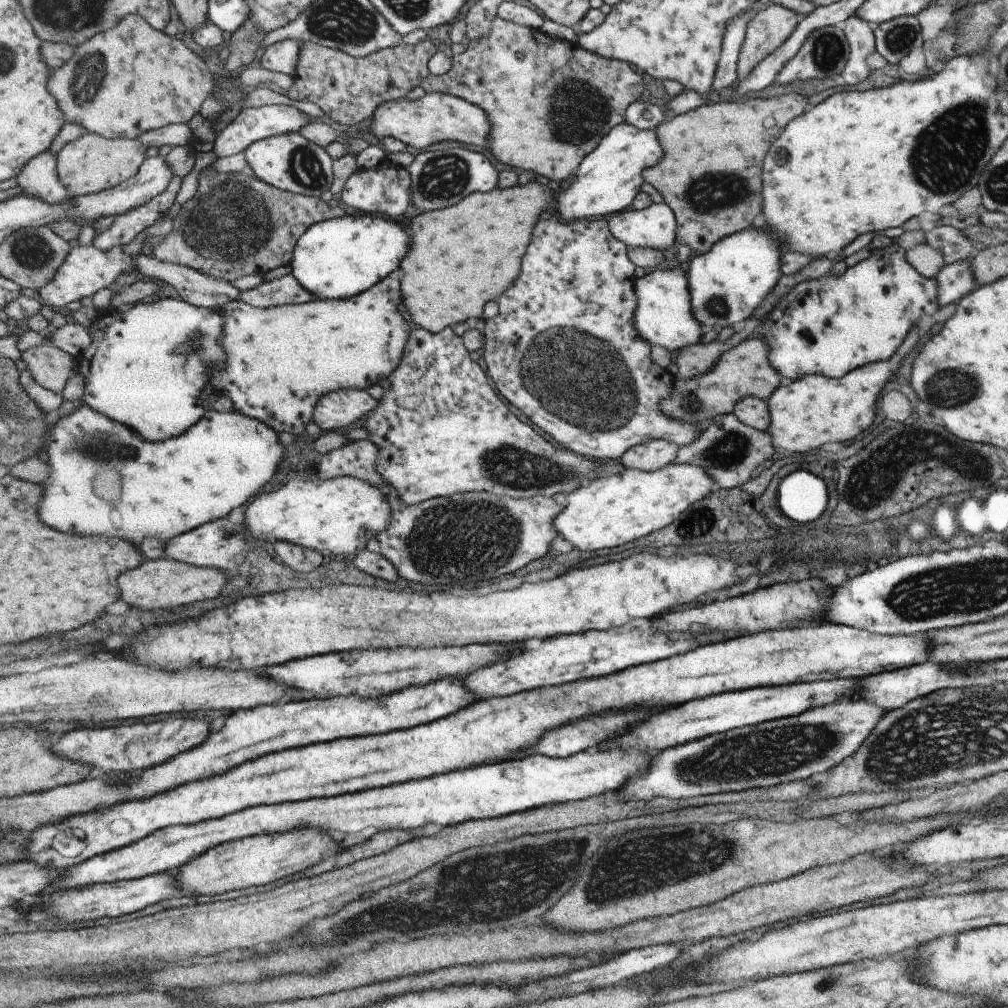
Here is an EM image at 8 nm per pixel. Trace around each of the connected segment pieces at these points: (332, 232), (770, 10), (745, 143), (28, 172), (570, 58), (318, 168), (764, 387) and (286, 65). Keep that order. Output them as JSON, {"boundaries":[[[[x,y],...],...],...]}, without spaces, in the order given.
{"boundaries":[[[[355,212],[310,226],[294,250],[291,268],[314,298],[351,298],[399,270],[409,252],[411,234],[399,220]]],[[[767,4],[764,9],[759,10],[746,26],[745,39],[737,61],[737,78],[744,79],[759,62],[777,49],[779,45],[782,45],[801,18],[803,16],[796,15],[796,12],[781,5]]],[[[787,93],[767,99],[745,98],[737,100],[737,102],[717,102],[707,105],[703,103],[701,106],[695,107],[686,113],[674,116],[671,120],[664,120],[655,127],[656,135],[662,148],[662,158],[654,167],[645,169],[642,172],[642,177],[645,182],[651,184],[659,192],[661,198],[663,198],[662,202],[671,209],[676,222],[676,239],[679,242],[678,245],[685,244],[685,246],[691,249],[693,254],[703,254],[711,248],[712,244],[715,244],[721,238],[739,232],[740,230],[745,230],[756,224],[755,220],[758,220],[759,214],[761,214],[761,202],[759,202],[759,198],[761,198],[761,194],[759,194],[759,190],[761,190],[761,162],[763,162],[763,158],[765,158],[771,142],[781,134],[781,130],[785,128],[785,124],[789,120],[793,120],[795,116],[803,114],[805,106],[807,106],[807,100],[803,98],[803,95],[798,93]]],[[[46,151],[33,158],[25,169],[16,176],[17,187],[32,197],[51,204],[72,199],[73,194],[65,188],[58,175],[58,154]]],[[[497,17],[494,20],[494,25],[489,37],[482,39],[480,42],[471,41],[467,44],[468,48],[451,59],[451,68],[444,75],[429,75],[421,84],[421,87],[429,93],[447,93],[456,97],[464,98],[466,101],[481,106],[487,111],[488,117],[492,124],[490,134],[489,150],[495,158],[499,158],[501,162],[513,166],[513,168],[523,168],[523,170],[533,170],[539,176],[547,178],[547,184],[551,184],[549,180],[557,182],[567,182],[573,180],[575,170],[583,160],[583,156],[587,156],[607,134],[610,128],[624,121],[624,112],[627,106],[639,98],[642,91],[642,78],[636,74],[629,66],[629,63],[618,61],[617,59],[608,59],[602,55],[596,55],[588,51],[584,47],[580,47],[578,43],[567,41],[556,41],[548,36],[545,36],[538,28],[534,29],[523,25],[515,24],[507,20],[502,20]]],[[[301,133],[275,135],[254,142],[245,158],[255,176],[284,191],[310,197],[327,197],[334,183],[334,161],[327,150]]],[[[751,336],[727,349],[704,375],[685,380],[674,378],[671,394],[660,402],[660,407],[671,418],[704,426],[715,415],[731,413],[733,405],[743,397],[767,399],[782,381],[782,376],[776,373],[769,362],[766,344],[759,337]]],[[[287,39],[269,45],[261,53],[259,62],[267,70],[295,75],[304,44],[302,41]]]]}

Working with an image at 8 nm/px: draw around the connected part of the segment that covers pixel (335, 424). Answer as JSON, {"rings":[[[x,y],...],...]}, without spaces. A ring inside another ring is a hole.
{"rings":[[[341,389],[325,395],[315,407],[315,423],[325,431],[345,430],[380,405],[365,389]]]}

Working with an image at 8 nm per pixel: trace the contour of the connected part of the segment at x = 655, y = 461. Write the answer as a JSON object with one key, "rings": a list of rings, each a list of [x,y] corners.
{"rings":[[[663,439],[648,440],[626,450],[618,462],[621,467],[652,471],[675,460],[678,448]]]}

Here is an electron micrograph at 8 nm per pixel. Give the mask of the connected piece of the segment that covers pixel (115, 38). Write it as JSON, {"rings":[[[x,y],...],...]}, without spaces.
{"rings":[[[141,15],[125,17],[111,30],[97,34],[76,48],[74,57],[52,73],[48,86],[58,99],[67,123],[83,124],[91,133],[108,139],[137,139],[139,135],[175,123],[189,124],[207,96],[215,92],[215,80],[207,62],[174,36],[155,30]]]}

